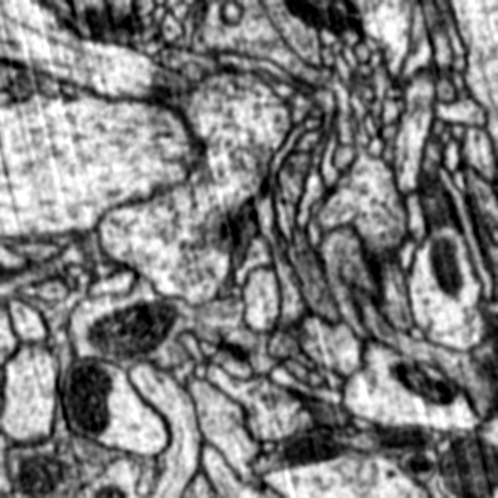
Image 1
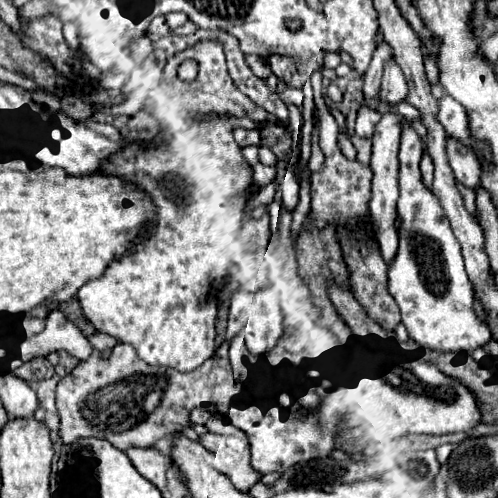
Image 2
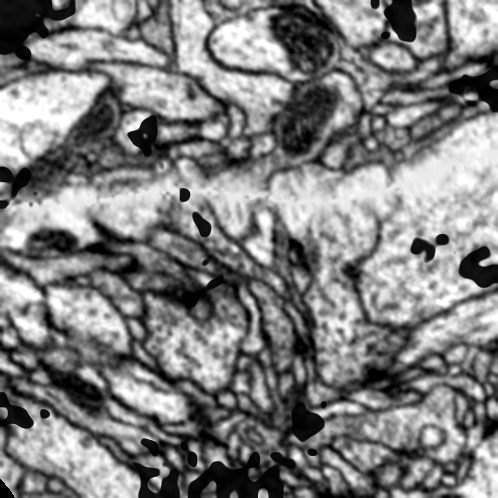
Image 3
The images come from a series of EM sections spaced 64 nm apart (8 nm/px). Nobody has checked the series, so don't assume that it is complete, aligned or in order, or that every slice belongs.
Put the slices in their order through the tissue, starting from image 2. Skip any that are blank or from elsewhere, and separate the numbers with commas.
2, 1, 3

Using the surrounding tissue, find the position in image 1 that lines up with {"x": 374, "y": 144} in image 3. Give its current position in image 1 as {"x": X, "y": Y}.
{"x": 93, "y": 270}

